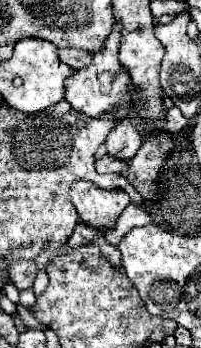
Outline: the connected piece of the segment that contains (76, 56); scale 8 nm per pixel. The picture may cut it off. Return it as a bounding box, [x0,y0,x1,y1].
[59,49,91,69]

